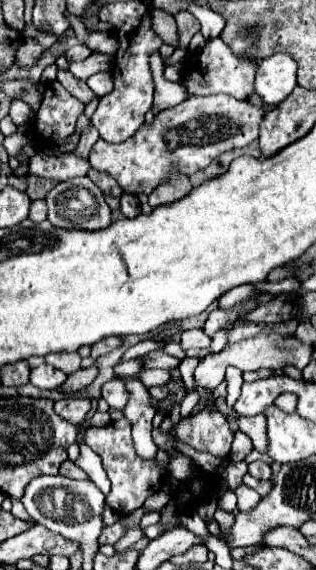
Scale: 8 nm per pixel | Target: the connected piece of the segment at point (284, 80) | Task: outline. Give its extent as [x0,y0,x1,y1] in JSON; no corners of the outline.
[254,53,298,105]

